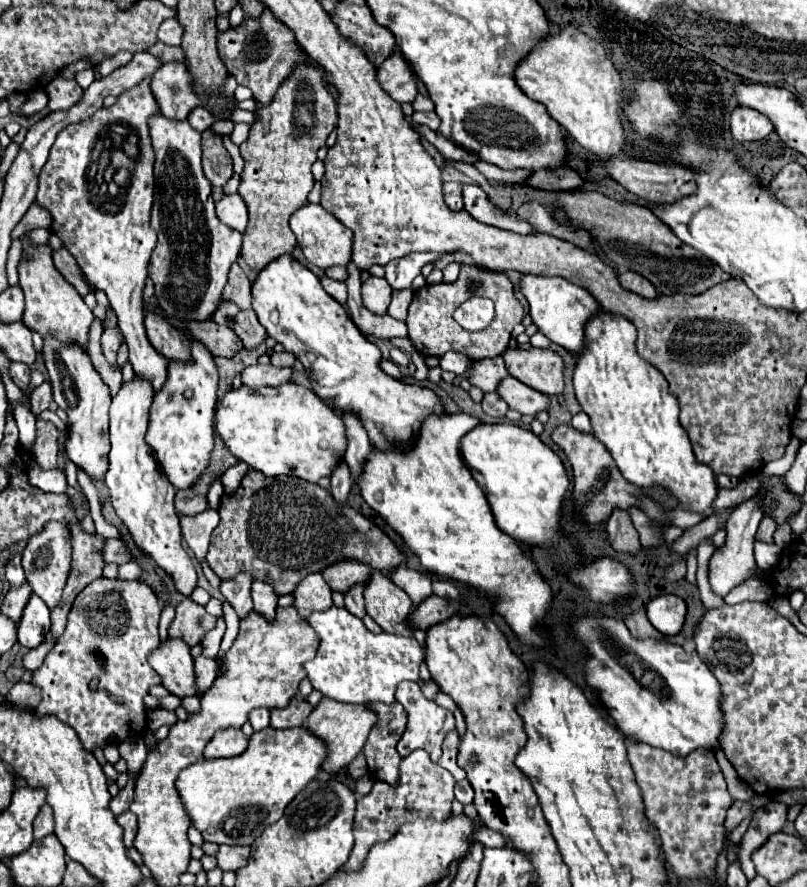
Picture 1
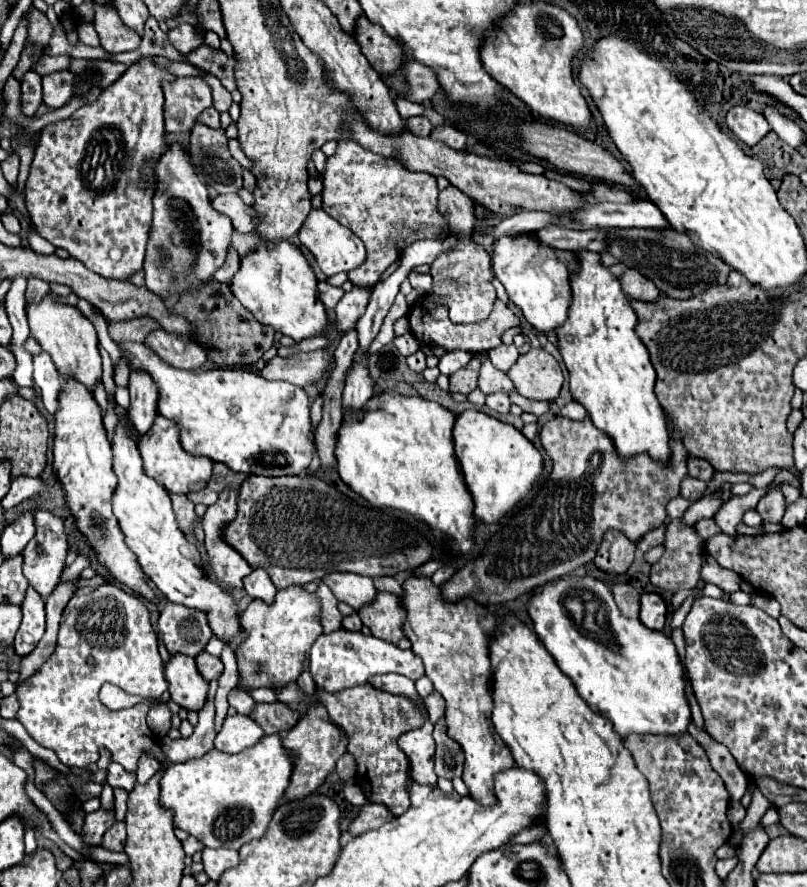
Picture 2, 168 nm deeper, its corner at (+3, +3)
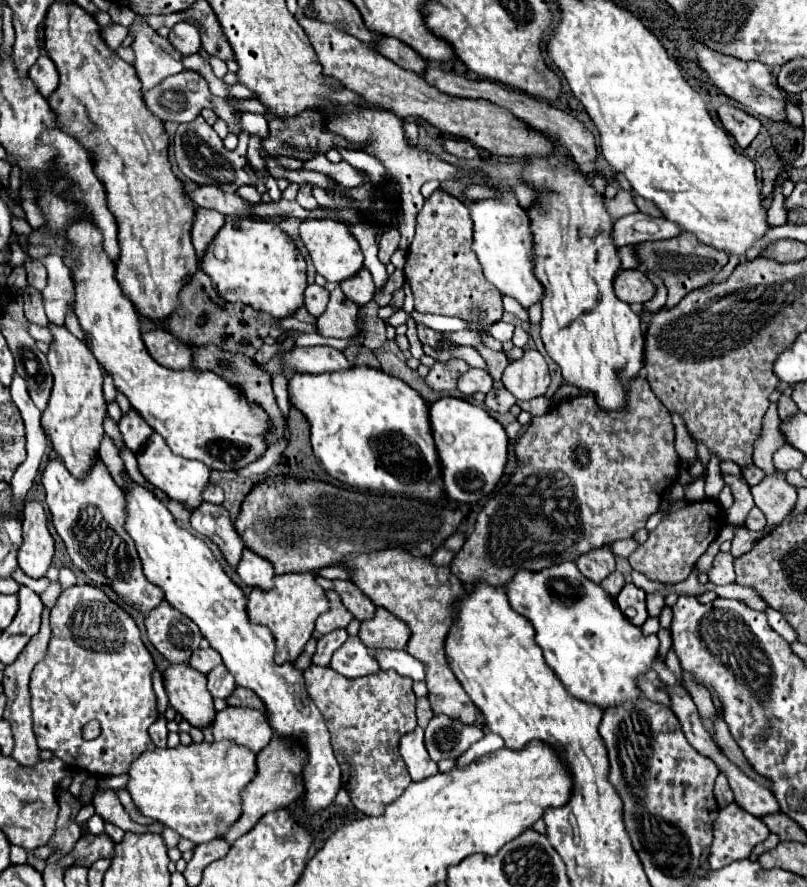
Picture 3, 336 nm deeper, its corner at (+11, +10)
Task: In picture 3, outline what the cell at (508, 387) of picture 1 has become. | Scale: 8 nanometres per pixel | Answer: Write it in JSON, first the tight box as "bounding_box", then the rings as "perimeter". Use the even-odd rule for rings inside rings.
{"bounding_box":[458,368,492,396],"perimeter":[[[470,368],[462,378],[458,378],[458,390],[464,396],[472,396],[474,392],[490,392],[492,390],[492,378],[486,370]]]}

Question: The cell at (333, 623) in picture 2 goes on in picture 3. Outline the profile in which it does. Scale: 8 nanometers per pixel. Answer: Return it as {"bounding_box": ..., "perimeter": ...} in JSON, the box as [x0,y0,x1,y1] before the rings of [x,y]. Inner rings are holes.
{"bounding_box":[316,592,352,634],"perimeter":[[[326,592],[330,598],[330,610],[326,614],[322,614],[316,620],[316,632],[318,634],[326,634],[338,628],[348,628],[348,624],[352,622],[352,614],[344,608],[344,604],[340,602],[340,596],[336,592]]]}

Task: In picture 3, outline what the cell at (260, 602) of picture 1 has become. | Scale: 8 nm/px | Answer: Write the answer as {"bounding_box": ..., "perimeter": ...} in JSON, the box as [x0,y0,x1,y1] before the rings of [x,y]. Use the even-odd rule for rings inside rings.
{"bounding_box":[236,548,274,590],"perimeter":[[[248,548],[242,550],[242,558],[240,558],[236,570],[238,570],[240,578],[250,586],[260,586],[264,590],[274,586],[274,568],[272,568],[270,560],[262,558],[254,552],[248,552]]]}

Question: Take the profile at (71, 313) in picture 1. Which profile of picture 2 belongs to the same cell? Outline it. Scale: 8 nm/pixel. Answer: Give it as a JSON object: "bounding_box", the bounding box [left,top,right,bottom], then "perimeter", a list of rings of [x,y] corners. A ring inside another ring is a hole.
{"bounding_box":[26,293,102,389],"perimeter":[[[48,293],[42,303],[30,303],[26,315],[30,325],[30,337],[34,337],[46,353],[50,353],[58,371],[66,377],[78,379],[88,389],[94,389],[96,381],[102,375],[102,359],[98,351],[98,335],[90,319],[80,313],[78,307],[60,303],[60,297],[54,293]]]}

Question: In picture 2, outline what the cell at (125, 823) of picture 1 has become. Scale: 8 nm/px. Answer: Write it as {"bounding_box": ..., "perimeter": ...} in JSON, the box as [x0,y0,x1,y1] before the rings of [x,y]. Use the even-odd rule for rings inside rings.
{"bounding_box":[102,821,126,851],"perimeter":[[[116,821],[102,837],[102,847],[110,849],[110,851],[122,851],[124,849],[124,841],[126,841],[126,823],[124,821]]]}

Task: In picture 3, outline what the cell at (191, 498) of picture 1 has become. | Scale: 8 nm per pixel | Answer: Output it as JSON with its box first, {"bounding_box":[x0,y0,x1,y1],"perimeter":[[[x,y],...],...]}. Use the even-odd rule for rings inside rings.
{"bounding_box":[204,484,224,504],"perimeter":[[[210,484],[210,486],[204,490],[204,500],[206,500],[206,502],[212,502],[212,504],[222,504],[222,502],[224,502],[224,490],[222,490],[220,486]]]}

